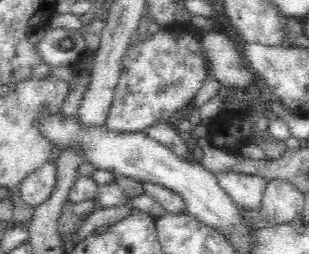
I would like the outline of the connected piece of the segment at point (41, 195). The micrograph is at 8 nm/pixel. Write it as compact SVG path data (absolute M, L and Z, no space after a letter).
M47 160L37 171L20 181L16 192L27 205L37 207L45 199L49 199L55 187L55 165L56 163Z

